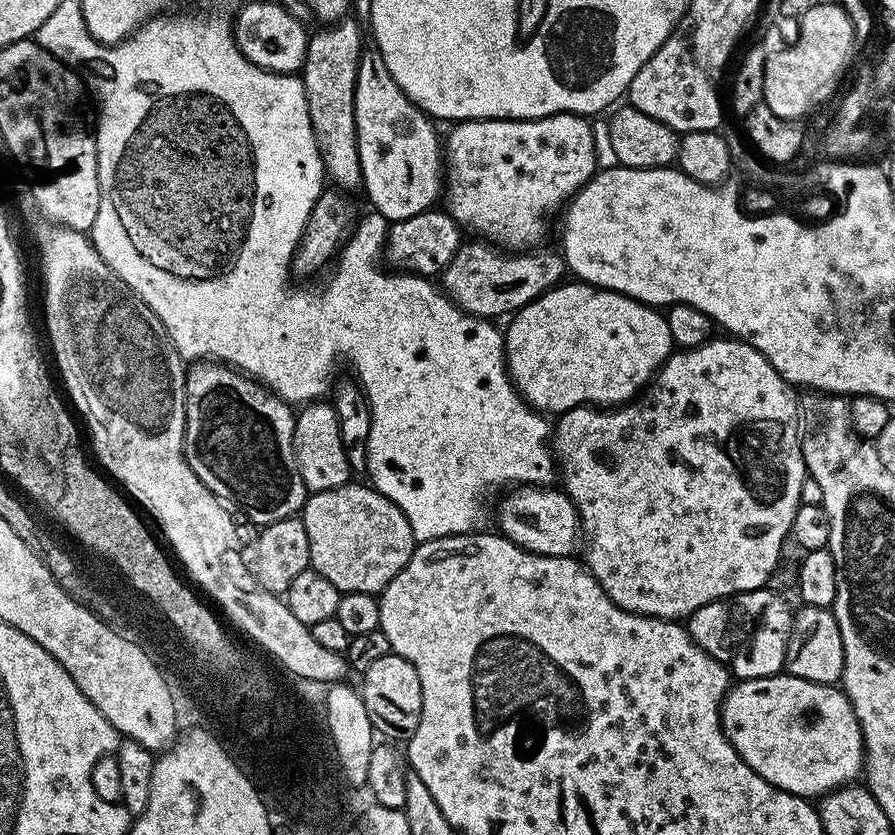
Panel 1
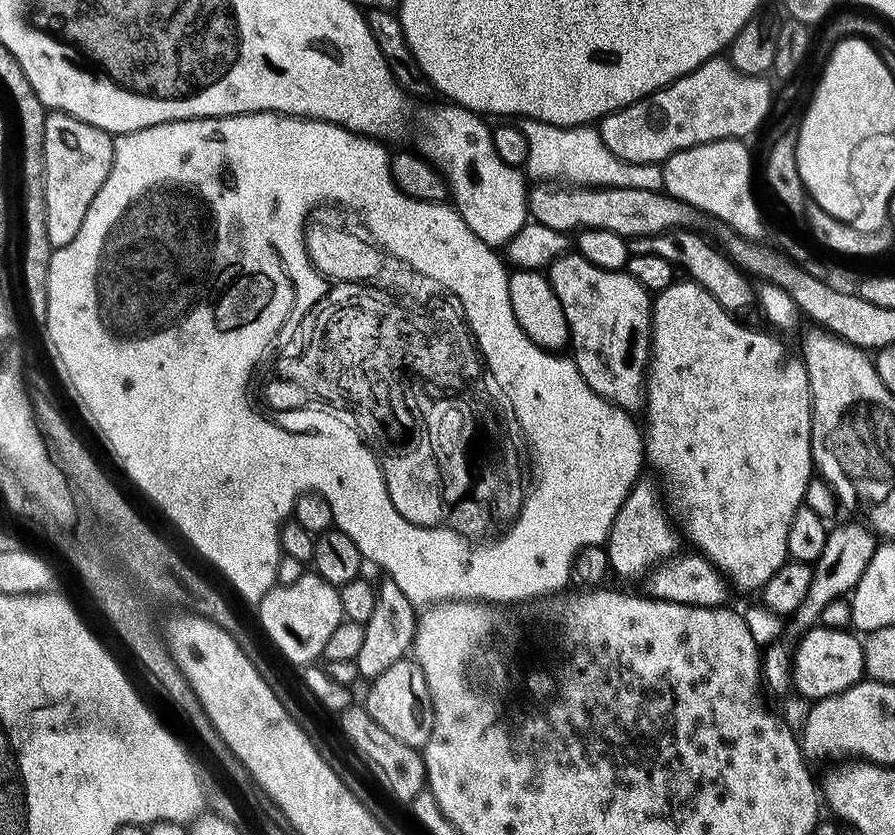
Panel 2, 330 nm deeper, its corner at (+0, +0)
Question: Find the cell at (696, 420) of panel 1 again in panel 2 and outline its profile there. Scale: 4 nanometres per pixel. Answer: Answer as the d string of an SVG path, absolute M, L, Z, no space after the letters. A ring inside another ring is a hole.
M687 278L672 283L669 288L655 293L652 302L652 347L646 369L646 399L642 405L642 435L647 467L657 472L655 475L666 489L667 499L672 499L671 507L676 507L675 515L680 515L683 535L693 544L695 551L711 562L723 574L733 589L740 592L760 590L764 584L788 560L786 533L794 514L805 503L804 495L808 492L808 479L814 476L812 463L812 391L803 359L788 356L788 352L768 332L759 332L756 328L747 328L740 324L737 317L718 303L703 288Z

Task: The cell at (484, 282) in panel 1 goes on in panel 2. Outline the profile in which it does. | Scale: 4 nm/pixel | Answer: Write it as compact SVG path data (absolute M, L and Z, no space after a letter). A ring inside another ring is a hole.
M569 250L558 256L546 268L546 275L568 323L571 359L576 361L582 378L604 400L609 400L625 410L639 409L646 399L646 369L652 347L653 297L644 289L642 282L630 278L627 270L600 268L579 251Z

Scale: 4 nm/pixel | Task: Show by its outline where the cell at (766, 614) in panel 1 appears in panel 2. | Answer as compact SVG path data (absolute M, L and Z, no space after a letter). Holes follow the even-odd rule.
M815 626L795 641L791 653L791 687L808 702L838 694L860 682L864 676L864 646L859 635L843 628Z

